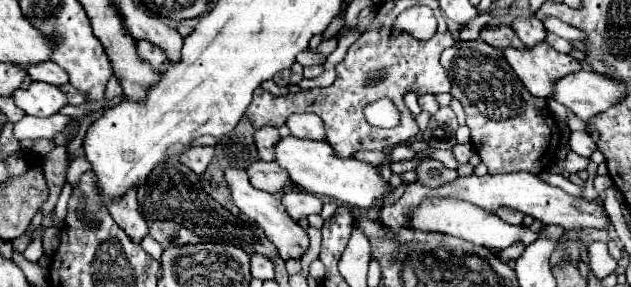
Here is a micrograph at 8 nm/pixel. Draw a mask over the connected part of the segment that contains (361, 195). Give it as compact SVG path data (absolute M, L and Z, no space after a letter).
M284 137L276 145L276 163L284 167L290 177L308 193L330 197L354 209L374 209L382 207L392 195L394 187L380 175L378 167L358 161L354 157L342 159L326 141L306 141L298 137Z

